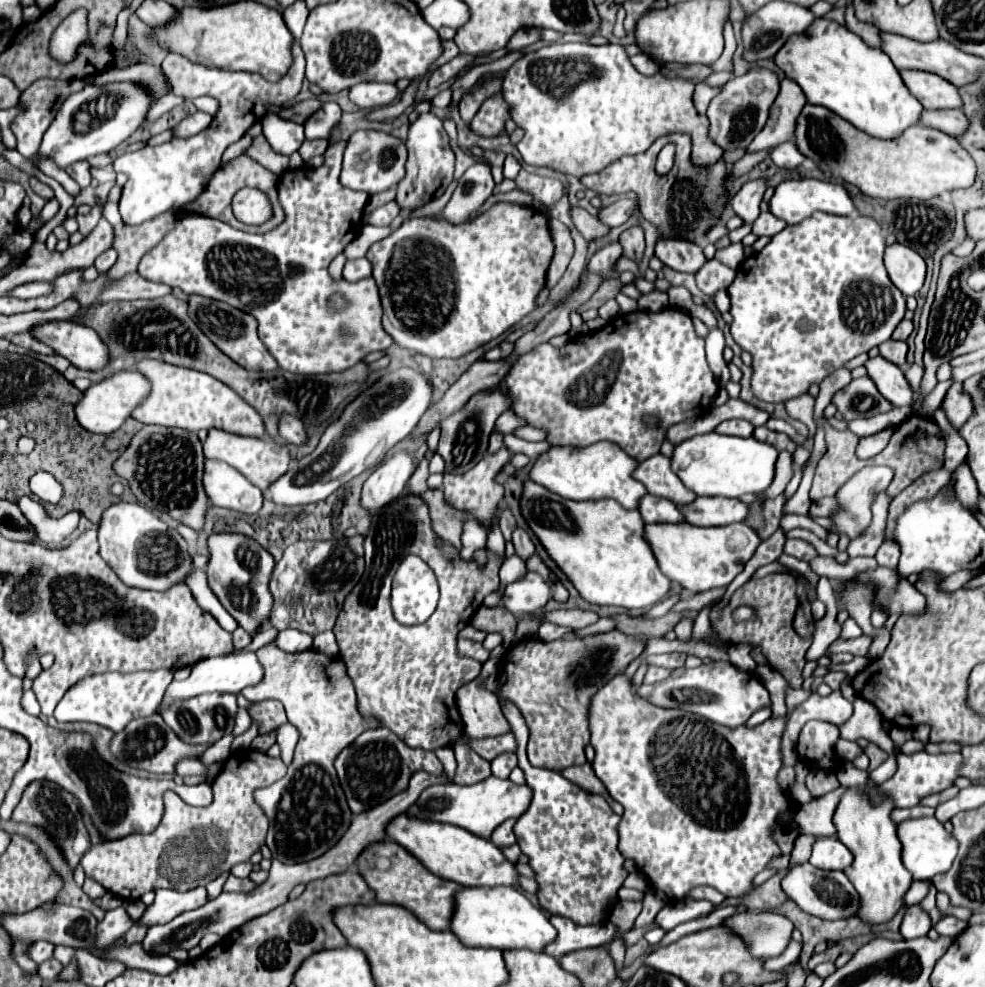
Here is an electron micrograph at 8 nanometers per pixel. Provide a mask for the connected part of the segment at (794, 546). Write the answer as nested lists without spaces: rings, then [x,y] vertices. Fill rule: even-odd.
[[[787,539],[785,547],[783,547],[783,553],[793,555],[793,557],[797,557],[801,561],[811,561],[813,557],[817,557],[815,549],[809,543],[801,541],[801,539]]]

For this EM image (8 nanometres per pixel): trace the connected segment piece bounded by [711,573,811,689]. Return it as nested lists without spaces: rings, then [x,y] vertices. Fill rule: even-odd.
[[[771,573],[759,581],[749,581],[741,589],[737,589],[731,595],[729,603],[723,607],[721,617],[717,621],[711,621],[711,629],[715,633],[715,639],[725,641],[729,645],[747,643],[751,647],[759,647],[763,651],[763,655],[767,657],[767,663],[775,671],[779,671],[791,687],[797,689],[803,683],[801,671],[805,667],[805,651],[811,645],[811,639],[799,637],[793,629],[793,619],[795,619],[797,607],[799,607],[799,601],[795,595],[795,579],[785,573]],[[737,605],[751,605],[757,611],[757,619],[743,623],[743,625],[731,623],[731,611]]]

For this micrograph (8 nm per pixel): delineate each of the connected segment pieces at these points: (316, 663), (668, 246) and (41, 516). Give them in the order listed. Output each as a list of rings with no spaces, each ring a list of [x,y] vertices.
[[[269,643],[257,651],[257,659],[265,675],[261,683],[245,687],[241,695],[247,701],[279,699],[287,711],[289,723],[301,731],[301,739],[287,775],[269,787],[257,789],[253,799],[269,819],[267,847],[273,859],[281,863],[311,861],[337,845],[351,825],[351,809],[345,801],[333,761],[357,735],[379,727],[379,721],[359,713],[355,687],[345,665],[337,657],[327,657],[311,649],[285,653]]]
[[[657,239],[655,255],[667,267],[683,273],[697,273],[705,263],[701,247],[683,239]]]
[[[27,495],[21,497],[17,501],[17,505],[19,505],[21,513],[27,517],[29,527],[33,529],[35,537],[41,543],[63,543],[77,529],[77,521],[79,521],[79,513],[77,511],[71,511],[71,513],[59,517],[59,519],[53,519],[53,517],[47,517],[47,513],[45,513],[41,503],[33,501]]]

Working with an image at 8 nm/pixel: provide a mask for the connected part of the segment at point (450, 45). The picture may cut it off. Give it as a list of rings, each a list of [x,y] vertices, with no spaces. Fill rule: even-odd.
[[[441,41],[441,45],[443,45],[443,53],[433,61],[433,67],[429,69],[429,73],[433,73],[435,69],[439,69],[441,65],[445,65],[447,61],[451,61],[459,53],[459,49],[457,49],[457,45],[453,41]]]

